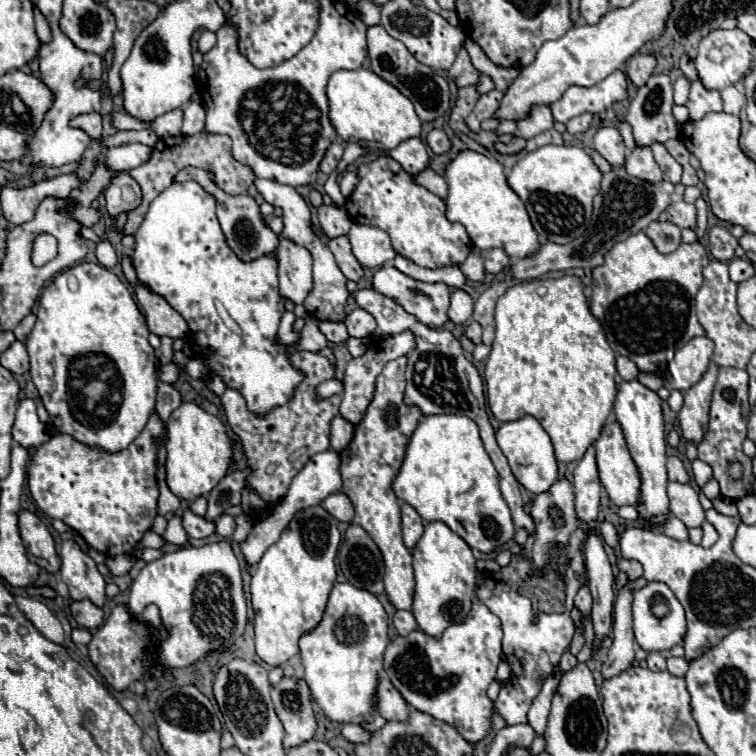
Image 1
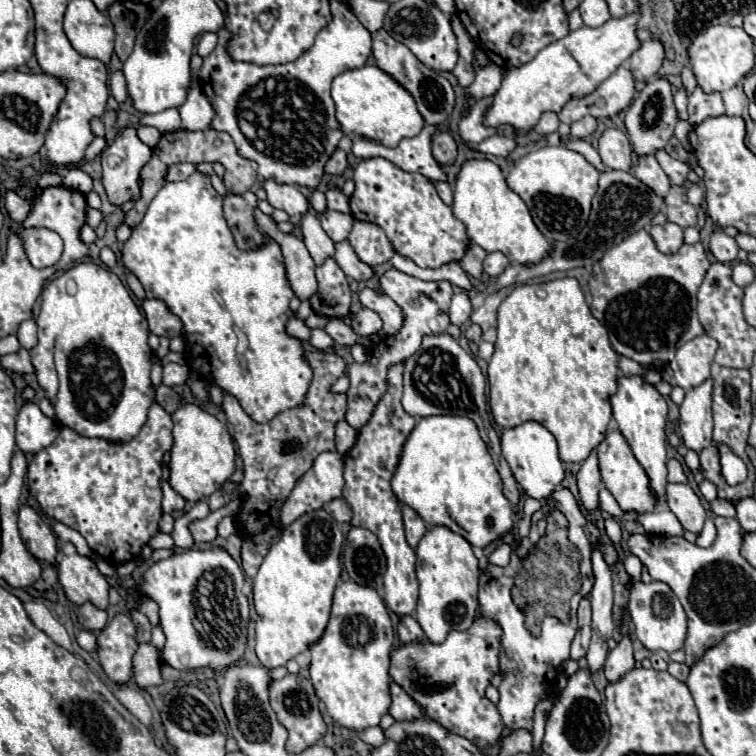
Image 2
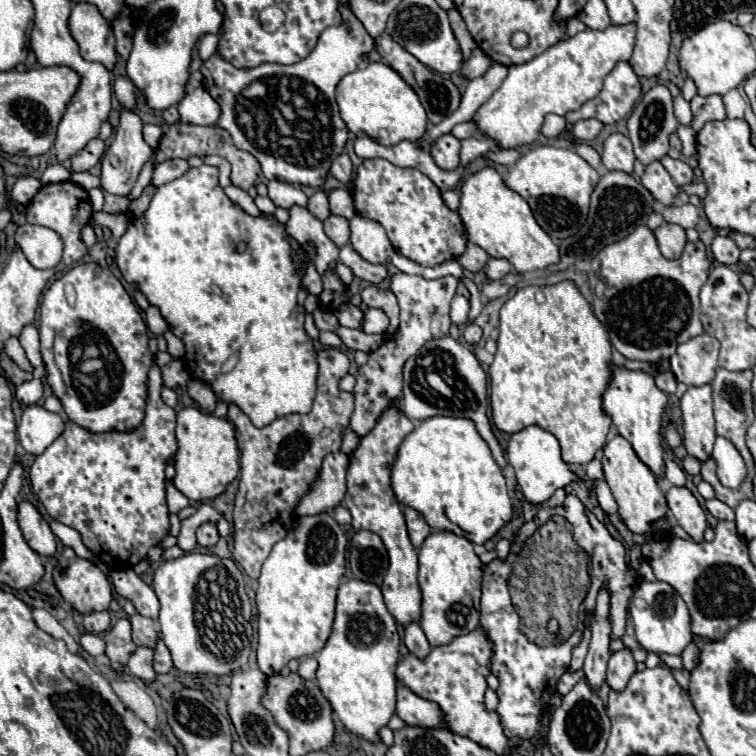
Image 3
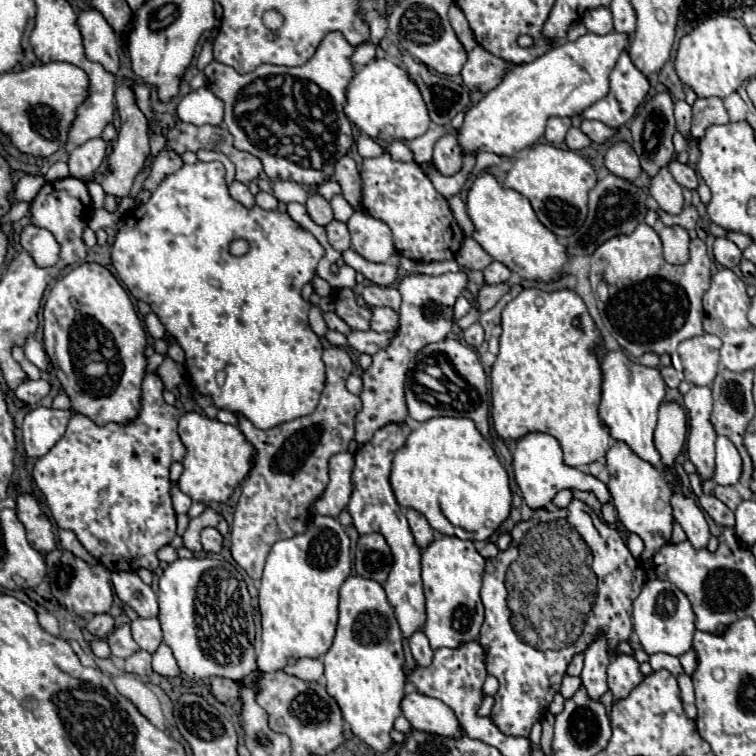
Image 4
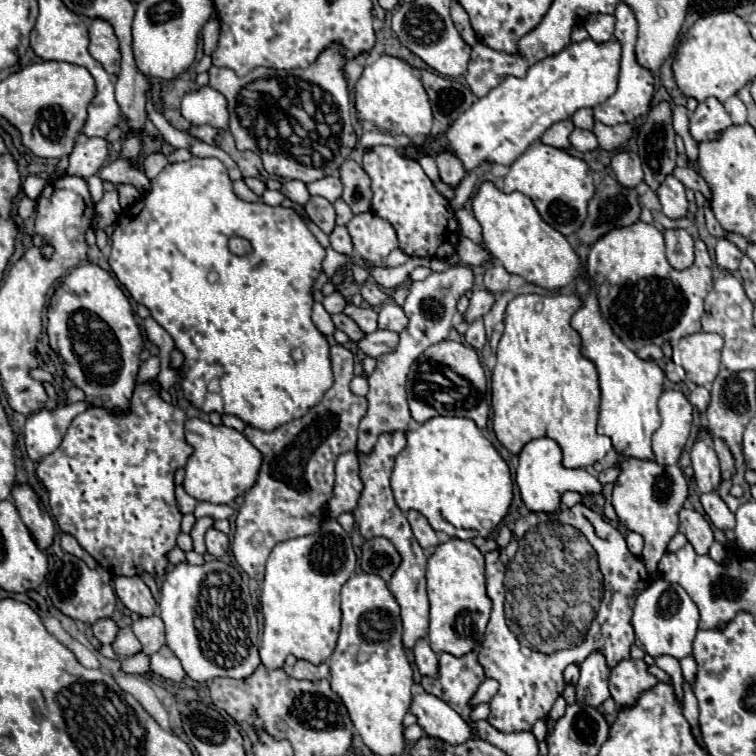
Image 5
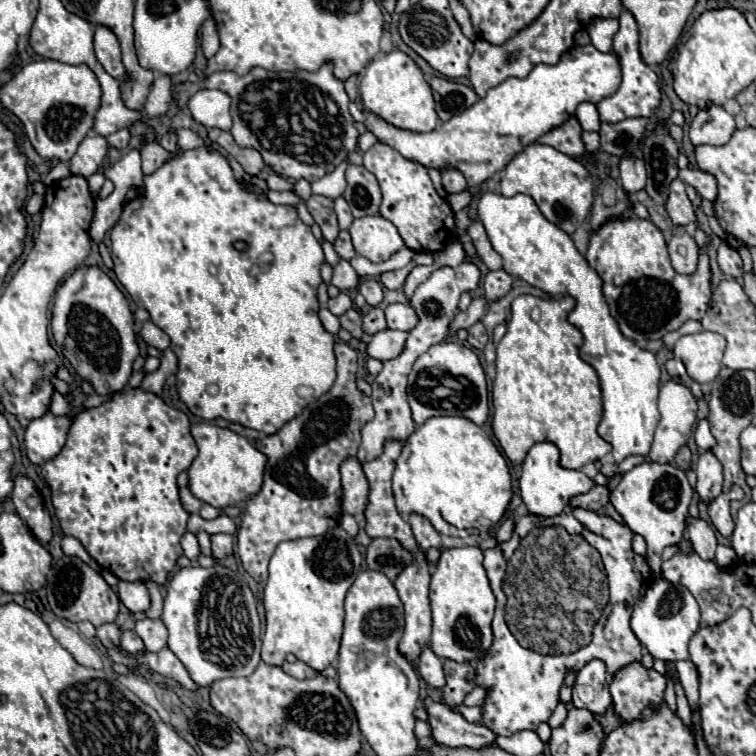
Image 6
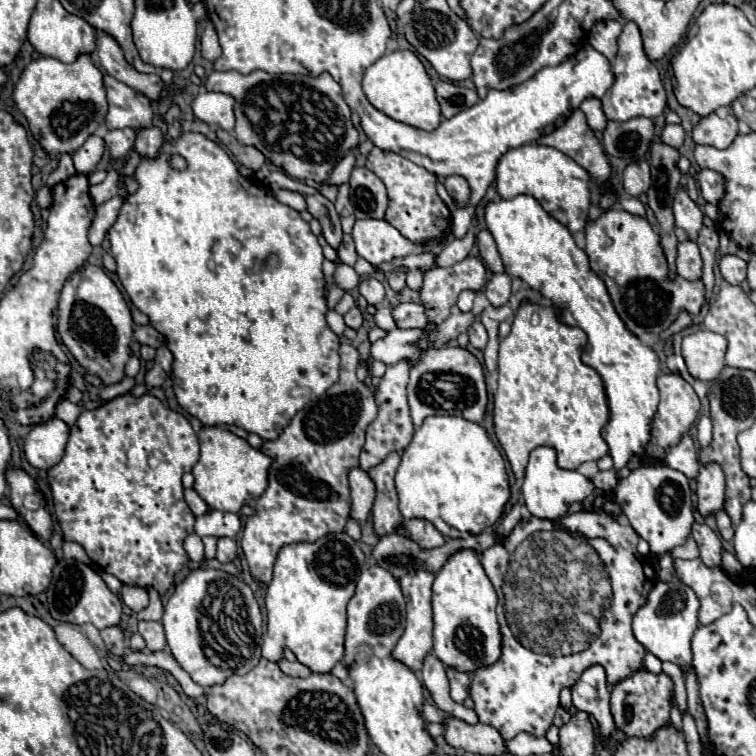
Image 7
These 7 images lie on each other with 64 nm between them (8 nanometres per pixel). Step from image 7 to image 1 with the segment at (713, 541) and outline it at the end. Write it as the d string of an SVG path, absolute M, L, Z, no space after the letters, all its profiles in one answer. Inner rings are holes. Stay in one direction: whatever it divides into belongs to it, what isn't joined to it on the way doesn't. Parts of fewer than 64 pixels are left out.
M668 482L670 512L680 518L688 528L696 528L704 522L704 508L700 506L698 494L690 484Z

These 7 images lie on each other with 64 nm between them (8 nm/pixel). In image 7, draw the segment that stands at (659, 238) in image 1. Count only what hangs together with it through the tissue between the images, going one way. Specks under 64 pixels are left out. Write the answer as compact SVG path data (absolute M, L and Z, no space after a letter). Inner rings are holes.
M682 240L676 250L676 272L686 280L698 280L702 276L702 256L696 242Z

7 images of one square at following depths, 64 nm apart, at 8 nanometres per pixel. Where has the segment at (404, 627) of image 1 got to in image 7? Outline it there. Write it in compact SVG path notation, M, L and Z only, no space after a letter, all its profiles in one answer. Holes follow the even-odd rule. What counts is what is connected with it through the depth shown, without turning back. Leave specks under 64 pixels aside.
M428 654L424 658L424 664L422 664L422 670L420 670L420 676L422 676L422 682L424 686L430 690L436 706L456 718L462 718L462 720L468 720L470 724L476 722L476 712L474 710L468 710L464 704L456 704L450 696L448 696L448 678L446 678L446 666L434 656L434 654Z

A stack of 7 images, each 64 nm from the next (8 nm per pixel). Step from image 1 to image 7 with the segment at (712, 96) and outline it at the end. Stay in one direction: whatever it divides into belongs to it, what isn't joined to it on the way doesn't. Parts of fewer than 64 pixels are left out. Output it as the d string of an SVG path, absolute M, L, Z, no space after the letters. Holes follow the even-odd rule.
M716 112L702 116L692 128L692 140L696 144L708 144L714 148L728 148L738 134L738 120L734 114L720 118Z

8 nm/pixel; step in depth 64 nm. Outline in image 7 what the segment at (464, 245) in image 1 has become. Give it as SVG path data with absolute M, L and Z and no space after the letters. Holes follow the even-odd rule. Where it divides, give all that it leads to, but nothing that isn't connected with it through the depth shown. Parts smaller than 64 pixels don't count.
M372 148L366 156L366 168L372 170L386 186L388 208L384 220L390 222L398 232L412 242L428 242L440 238L450 228L450 210L436 192L436 178L426 168L402 158L396 152Z

